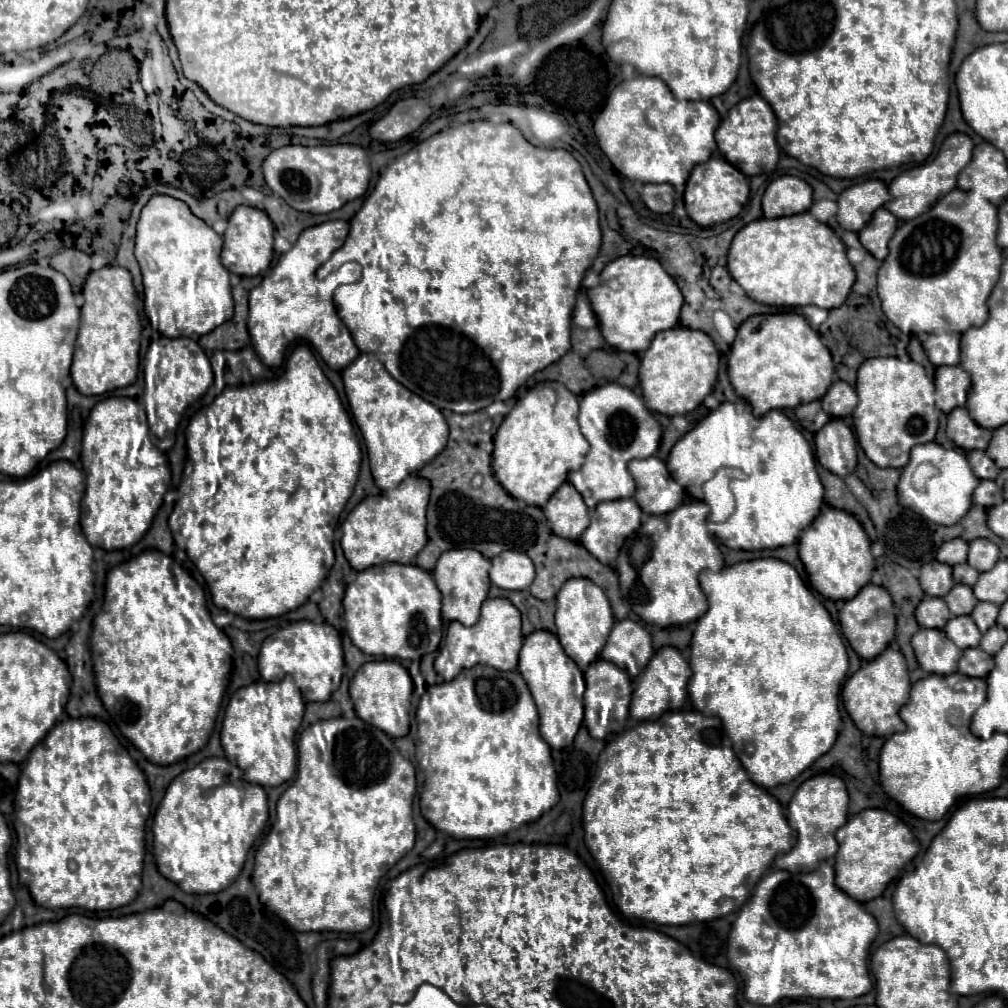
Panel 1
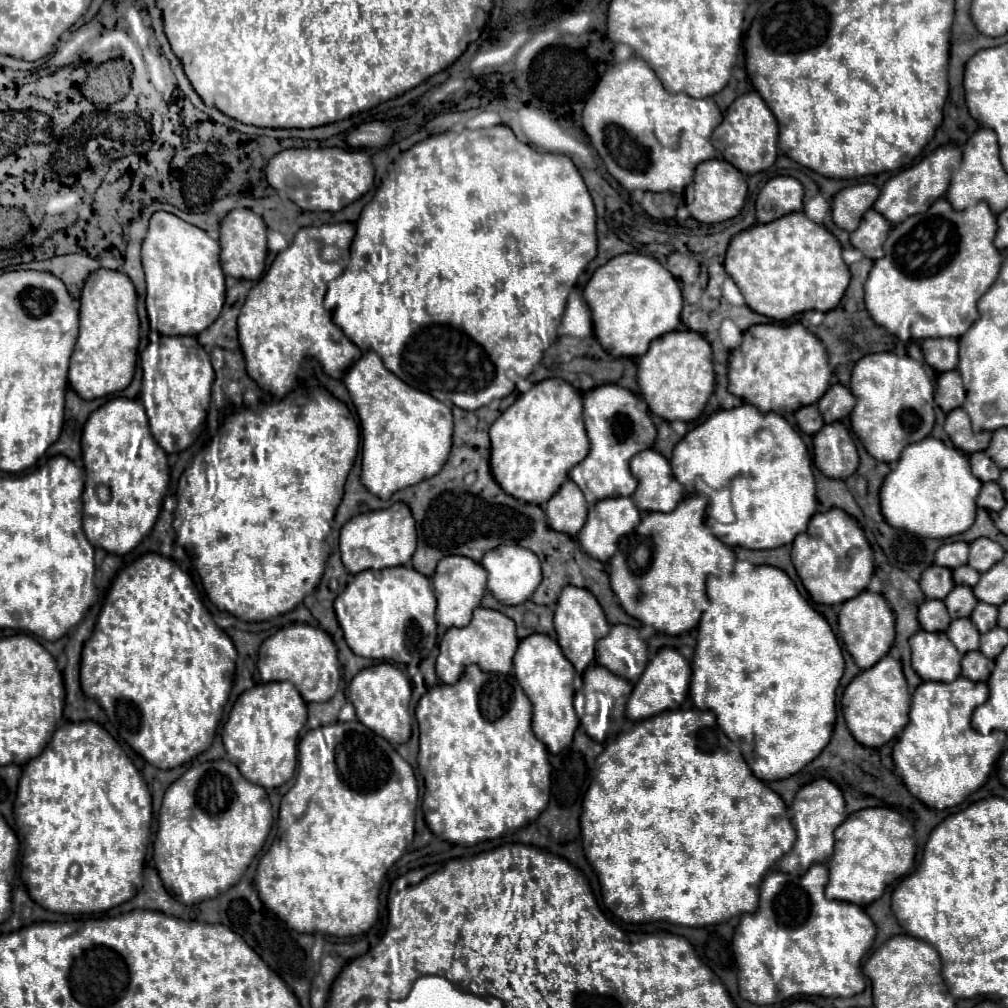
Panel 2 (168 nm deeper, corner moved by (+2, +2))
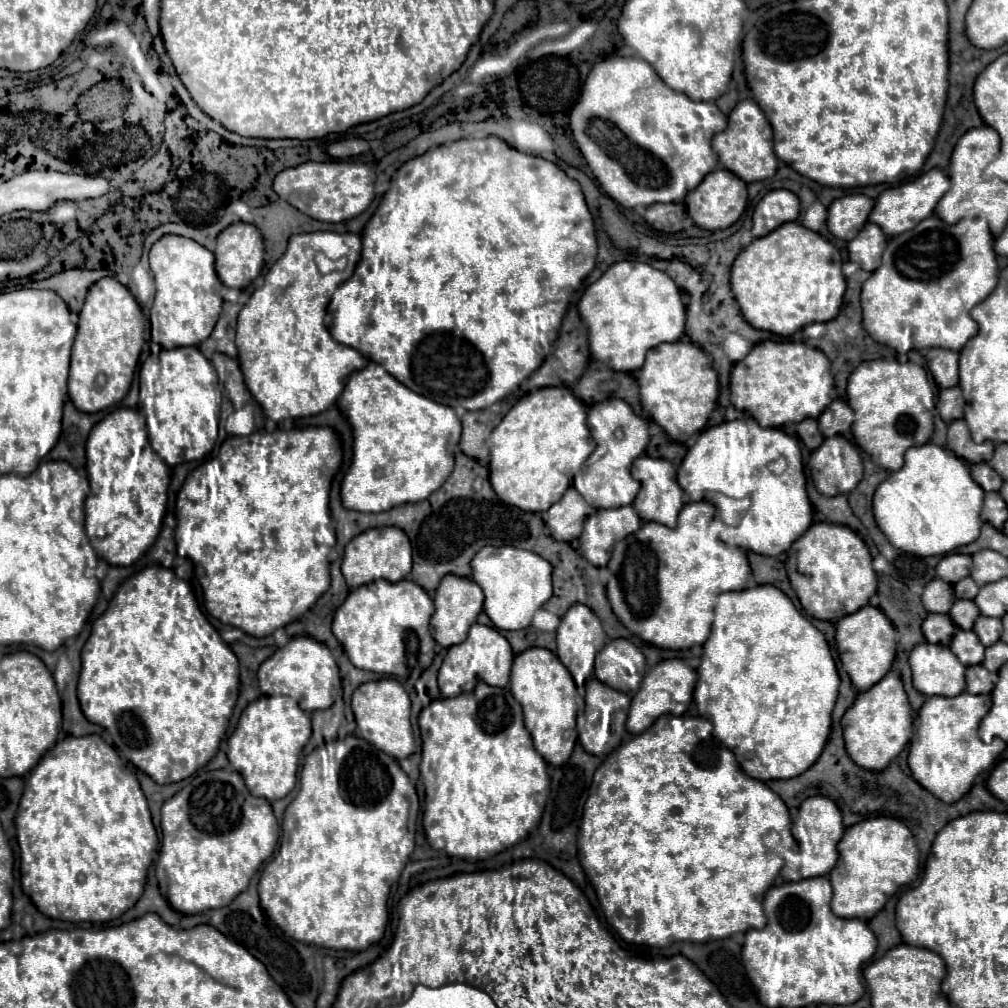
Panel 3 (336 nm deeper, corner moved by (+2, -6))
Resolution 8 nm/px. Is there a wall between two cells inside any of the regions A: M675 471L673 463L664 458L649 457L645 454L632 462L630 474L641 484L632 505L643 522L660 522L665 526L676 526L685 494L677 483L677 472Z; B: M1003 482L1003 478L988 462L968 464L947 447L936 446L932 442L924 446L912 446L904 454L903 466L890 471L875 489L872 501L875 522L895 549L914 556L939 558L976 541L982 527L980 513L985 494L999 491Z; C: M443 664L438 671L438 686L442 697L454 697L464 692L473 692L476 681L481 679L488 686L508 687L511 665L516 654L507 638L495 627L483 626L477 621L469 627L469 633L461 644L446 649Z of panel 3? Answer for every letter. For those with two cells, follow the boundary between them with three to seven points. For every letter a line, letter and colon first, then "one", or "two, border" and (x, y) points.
A: one
B: two, border (969, 464), (968, 469), (972, 479), (985, 493)
C: one

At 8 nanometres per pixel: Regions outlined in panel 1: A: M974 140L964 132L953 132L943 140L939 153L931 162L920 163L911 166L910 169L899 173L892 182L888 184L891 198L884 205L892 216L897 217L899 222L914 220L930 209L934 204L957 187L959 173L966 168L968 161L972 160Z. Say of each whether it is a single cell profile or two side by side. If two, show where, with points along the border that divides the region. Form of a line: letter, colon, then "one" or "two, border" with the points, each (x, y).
A: one

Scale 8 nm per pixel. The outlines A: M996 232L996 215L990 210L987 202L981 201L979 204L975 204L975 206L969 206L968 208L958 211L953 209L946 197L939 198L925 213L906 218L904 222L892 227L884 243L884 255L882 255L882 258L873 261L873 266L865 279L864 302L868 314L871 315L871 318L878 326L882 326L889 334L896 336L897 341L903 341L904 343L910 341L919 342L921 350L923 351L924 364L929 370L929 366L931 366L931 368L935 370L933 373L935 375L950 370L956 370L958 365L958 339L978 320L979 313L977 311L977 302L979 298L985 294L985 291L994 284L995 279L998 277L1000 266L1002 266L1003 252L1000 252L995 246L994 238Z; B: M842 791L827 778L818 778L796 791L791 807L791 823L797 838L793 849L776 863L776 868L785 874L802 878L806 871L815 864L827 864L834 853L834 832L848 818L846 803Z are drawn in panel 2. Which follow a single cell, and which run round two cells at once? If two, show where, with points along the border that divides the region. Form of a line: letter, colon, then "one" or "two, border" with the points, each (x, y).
A: two, border (957, 339), (946, 336), (927, 337), (919, 342)
B: one

